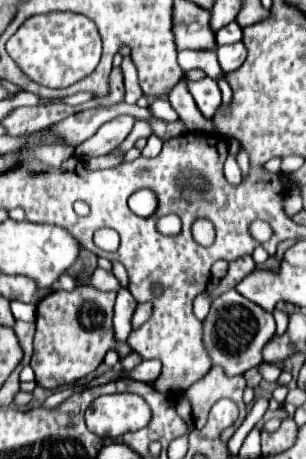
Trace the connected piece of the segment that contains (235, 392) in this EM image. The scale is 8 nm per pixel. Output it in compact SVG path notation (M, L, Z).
M213 367L203 379L199 379L197 383L193 383L187 391L185 391L185 397L189 399L191 407L193 407L193 421L195 421L195 427L199 425L205 425L207 421L207 415L209 415L209 409L223 397L231 399L237 403L239 407L239 419L233 427L227 429L227 439L233 435L233 431L243 423L245 415L247 415L247 405L243 403L243 391L245 391L245 381L243 381L243 375L237 375L237 377L229 377L223 375L223 371L219 371L219 367Z

